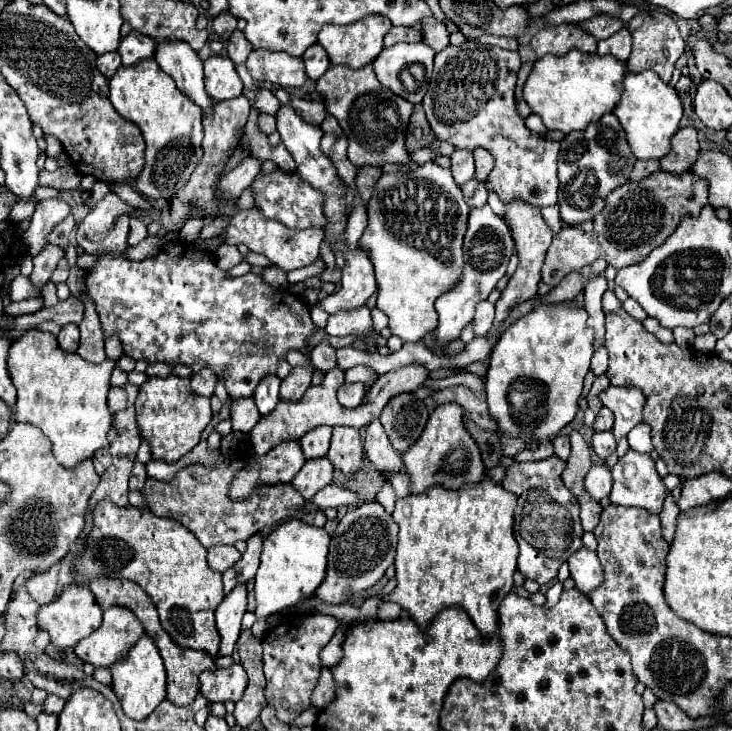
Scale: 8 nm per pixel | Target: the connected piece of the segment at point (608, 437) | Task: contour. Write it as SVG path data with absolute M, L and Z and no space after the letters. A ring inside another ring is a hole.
M609 430L609 432L595 432L591 444L593 444L595 454L597 454L601 460L605 460L609 454L615 452L615 436L613 436L611 430Z

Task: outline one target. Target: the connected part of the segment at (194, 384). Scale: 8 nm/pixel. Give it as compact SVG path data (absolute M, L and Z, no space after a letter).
M207 366L207 368L203 368L203 370L199 370L199 372L195 372L193 376L191 376L191 390L195 392L195 394L199 394L199 396L213 396L213 388L215 388L215 382L217 382L217 376L215 376L215 372Z

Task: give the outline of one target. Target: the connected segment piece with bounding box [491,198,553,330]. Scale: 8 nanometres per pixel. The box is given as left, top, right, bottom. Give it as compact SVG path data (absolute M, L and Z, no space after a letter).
M521 198L503 202L503 206L505 206L505 222L509 224L513 240L515 240L515 250L517 250L519 264L517 264L515 274L509 278L507 288L501 292L501 298L497 302L495 324L493 324L491 330L499 330L501 322L507 318L507 314L509 314L509 310L513 306L517 306L517 304L521 304L521 302L525 302L525 300L529 300L529 298L533 298L537 294L537 284L541 280L541 264L543 264L545 252L547 252L547 248L549 248L549 244L553 240L553 232L549 230L549 226L541 218L541 208L539 206L523 202Z

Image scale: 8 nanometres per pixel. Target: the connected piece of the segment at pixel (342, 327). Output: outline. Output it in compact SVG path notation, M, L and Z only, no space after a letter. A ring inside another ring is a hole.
M359 306L353 310L339 310L331 314L325 332L329 336L355 336L361 342L365 342L367 352L377 352L377 342L373 338L375 328L367 306Z

